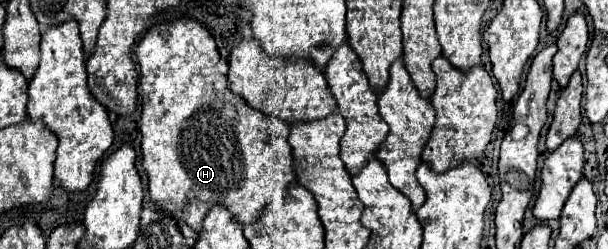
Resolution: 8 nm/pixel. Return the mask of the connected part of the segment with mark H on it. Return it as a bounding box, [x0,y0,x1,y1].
[136,17,296,233]

